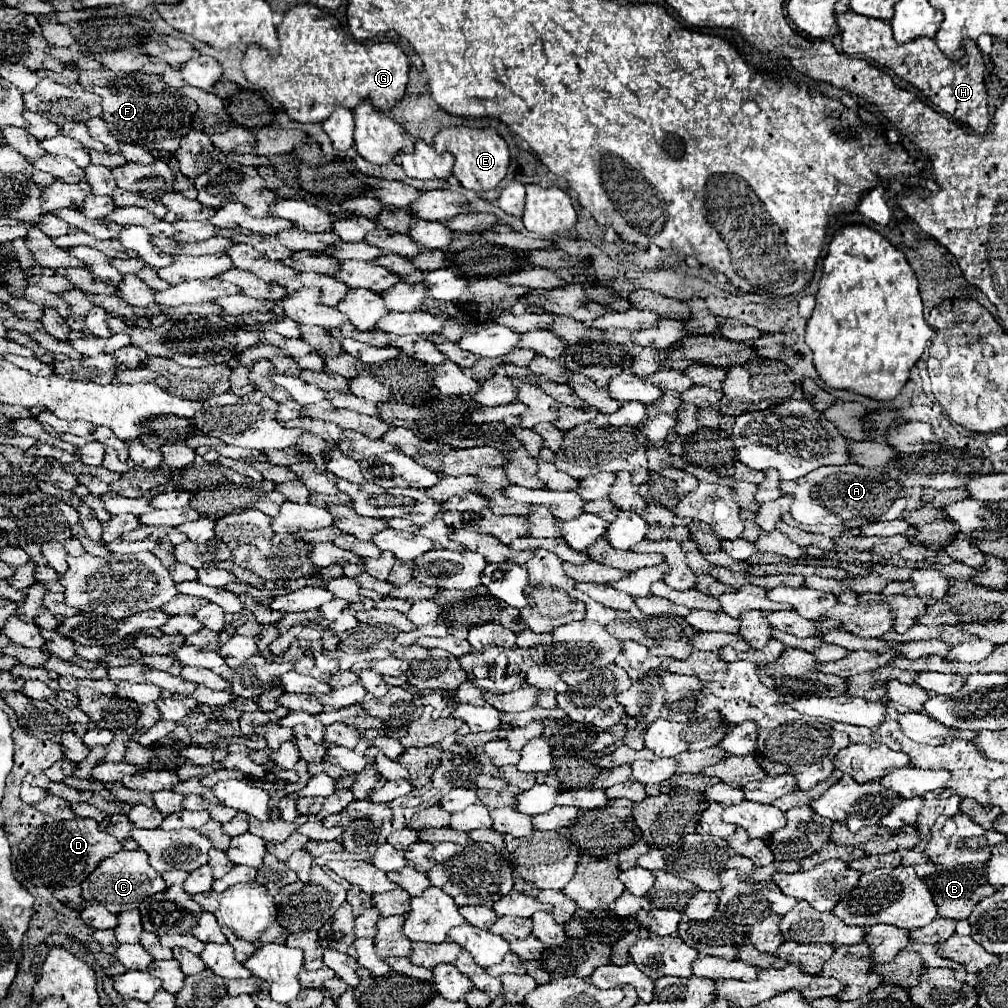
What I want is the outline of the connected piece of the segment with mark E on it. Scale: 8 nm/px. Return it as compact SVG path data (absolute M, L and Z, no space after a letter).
M451 127L451 129L441 129L435 137L435 151L445 153L449 151L455 157L455 167L453 175L457 181L471 191L489 191L495 189L509 167L509 149L507 143L501 135L497 135L495 129L485 127L485 129L469 129L469 127Z

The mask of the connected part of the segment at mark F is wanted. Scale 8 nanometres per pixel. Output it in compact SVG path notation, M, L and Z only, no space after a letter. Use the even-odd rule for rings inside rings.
M109 69L99 71L79 71L77 83L101 97L103 115L101 119L107 123L111 135L119 143L141 145L149 151L169 151L173 153L185 135L191 129L193 115L197 113L197 105L189 97L185 97L179 89L165 85L157 75L147 73L113 73Z

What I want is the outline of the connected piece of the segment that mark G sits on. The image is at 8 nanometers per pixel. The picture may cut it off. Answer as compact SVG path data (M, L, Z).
M297 5L285 13L279 25L279 57L269 57L263 49L249 47L243 57L243 73L249 83L265 89L291 121L299 123L323 123L333 113L333 107L343 105L345 109L355 109L361 101L369 101L377 111L389 111L405 95L409 81L409 59L393 43L357 43L347 39L341 29L337 29L337 19L327 11L313 5Z

